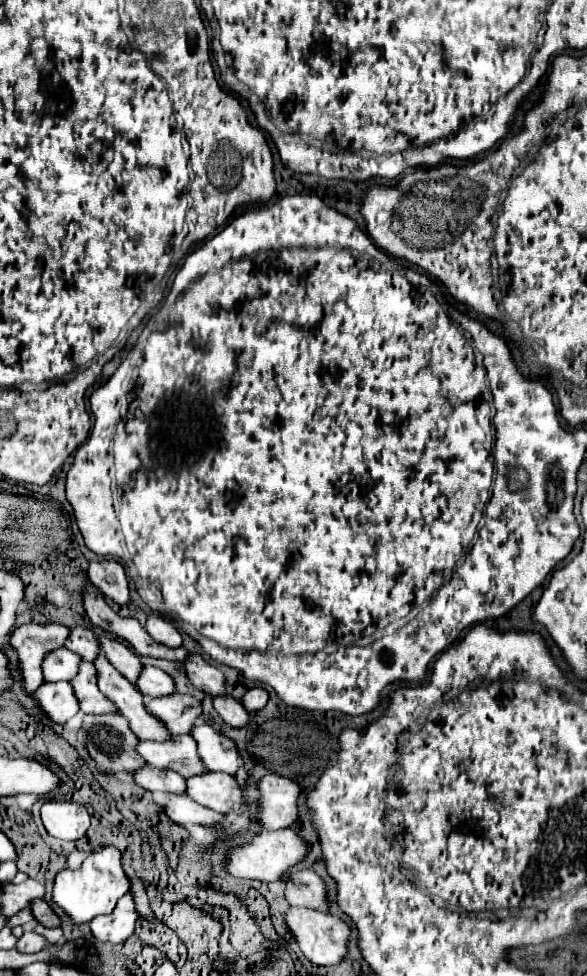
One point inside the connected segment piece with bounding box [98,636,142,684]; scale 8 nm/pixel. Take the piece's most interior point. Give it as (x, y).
(121, 657)

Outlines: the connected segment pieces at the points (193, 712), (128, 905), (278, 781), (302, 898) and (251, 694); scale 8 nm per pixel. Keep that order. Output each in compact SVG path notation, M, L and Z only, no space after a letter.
M168 694L162 698L146 698L146 710L154 714L170 734L190 734L194 720L202 714L200 706L196 706L194 696L184 696L184 694Z
M128 892L126 896L122 896L114 908L112 914L106 916L98 916L90 922L90 932L94 942L102 944L102 942L110 942L110 944L118 944L124 942L126 938L130 938L134 934L134 926L138 922L138 914L136 914L136 906L132 900L132 894Z
M266 774L258 780L258 790L260 790L260 798L258 798L258 816L256 822L266 828L266 830L280 830L280 828L288 828L296 816L298 816L298 794L300 794L300 786L294 780L282 778L278 774Z
M298 870L286 876L286 900L290 906L304 906L314 910L328 908L326 886L314 870Z
M254 686L254 688L250 688L250 690L242 696L240 702L242 702L242 706L246 706L248 712L256 712L256 710L260 710L260 708L266 706L266 702L268 702L268 692L266 692L264 688L260 688L260 686Z

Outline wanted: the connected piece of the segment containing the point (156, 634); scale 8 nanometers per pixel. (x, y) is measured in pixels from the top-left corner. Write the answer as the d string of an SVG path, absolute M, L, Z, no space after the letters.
M150 614L146 618L146 632L150 634L150 638L154 642L160 642L164 646L170 646L170 648L180 648L182 646L182 636L174 628L174 624L168 622L166 618L158 616L158 614Z

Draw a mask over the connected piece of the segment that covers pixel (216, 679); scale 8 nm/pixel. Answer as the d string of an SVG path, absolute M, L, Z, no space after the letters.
M188 654L184 660L184 670L188 680L194 684L194 688L198 688L204 694L210 696L220 696L226 694L224 688L224 676L218 668L210 666L208 662L204 662L198 654Z

